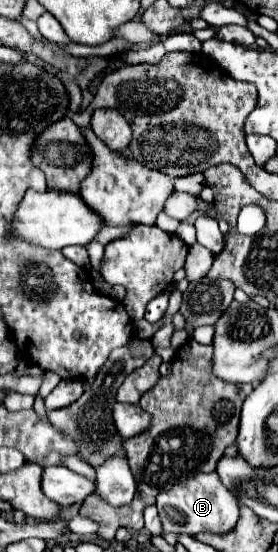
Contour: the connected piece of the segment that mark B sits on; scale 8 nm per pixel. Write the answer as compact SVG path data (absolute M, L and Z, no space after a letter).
M199 473L187 481L175 483L169 491L161 491L157 495L157 509L163 523L165 533L187 533L197 535L203 531L209 533L227 533L235 527L239 519L239 505L237 497L223 487L219 475L213 473Z

